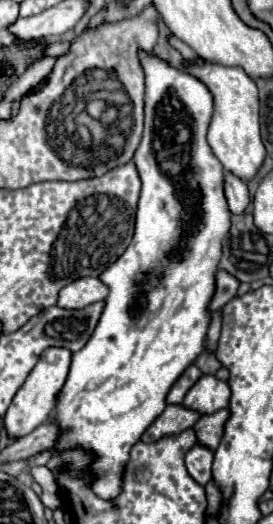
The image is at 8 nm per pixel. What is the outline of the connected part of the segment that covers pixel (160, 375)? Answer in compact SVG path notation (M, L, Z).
M140 54L140 62L144 62L146 74L146 120L142 142L134 154L142 180L136 230L126 252L100 276L110 288L106 308L88 344L72 356L70 374L58 396L54 418L64 430L56 452L82 446L96 454L96 462L92 462L92 490L100 498L116 498L120 494L120 474L124 472L124 462L128 462L130 448L164 412L166 394L176 378L204 350L210 322L206 306L214 294L220 244L230 230L230 210L224 198L224 168L206 142L206 130L212 118L212 94L200 80L178 68L170 68L152 54Z

